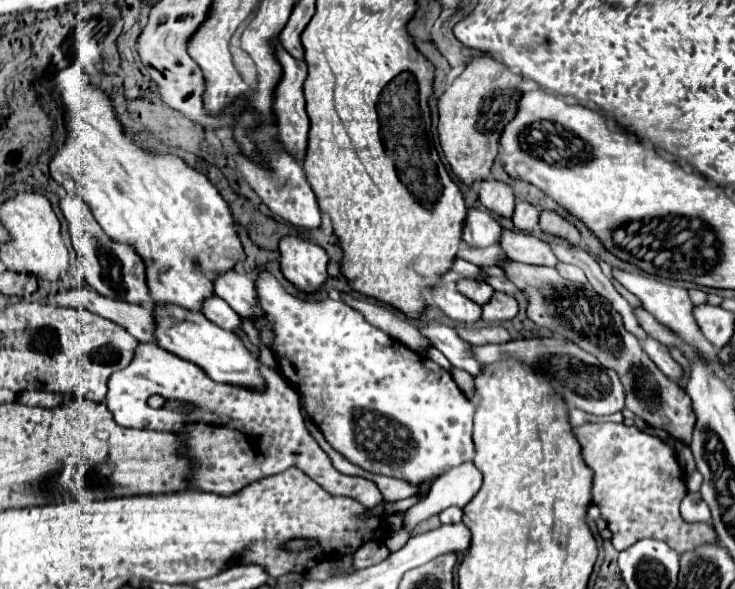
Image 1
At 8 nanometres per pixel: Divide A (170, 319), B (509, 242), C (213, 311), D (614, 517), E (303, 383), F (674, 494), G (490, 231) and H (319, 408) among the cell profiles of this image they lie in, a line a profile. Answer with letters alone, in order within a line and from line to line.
A
B
C
D F
E H
G

